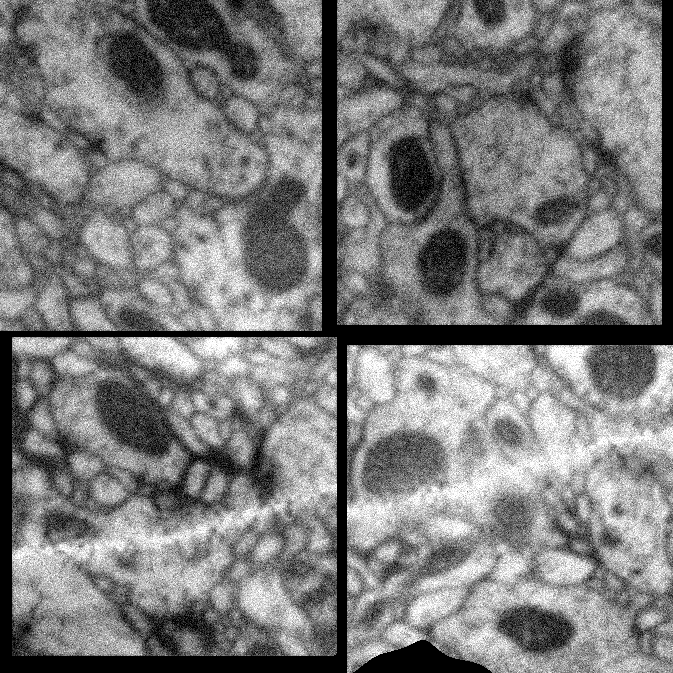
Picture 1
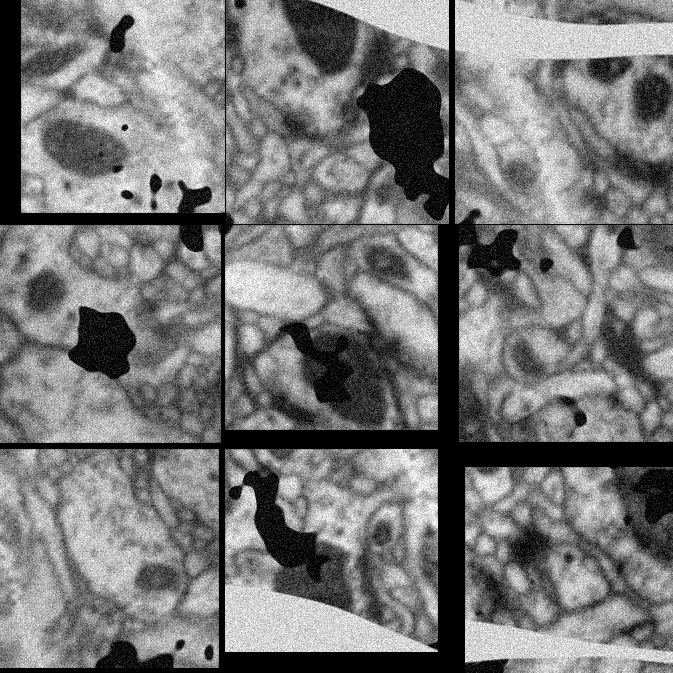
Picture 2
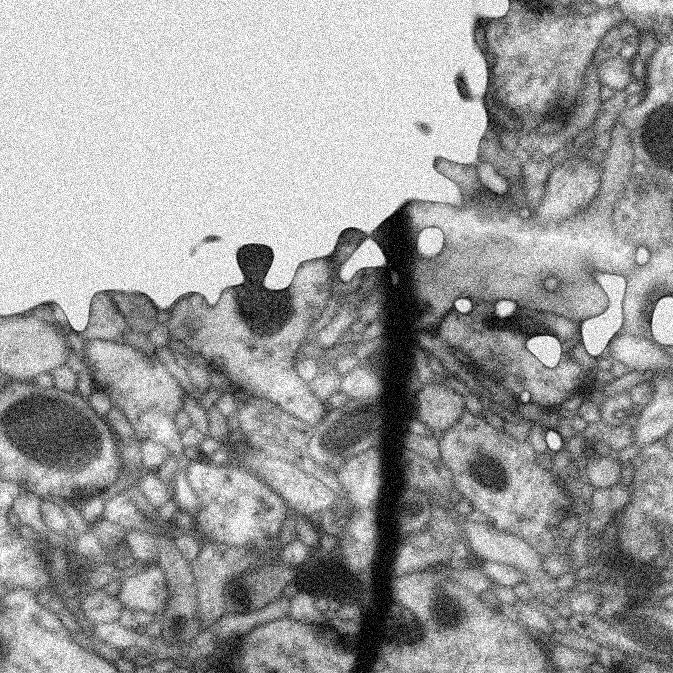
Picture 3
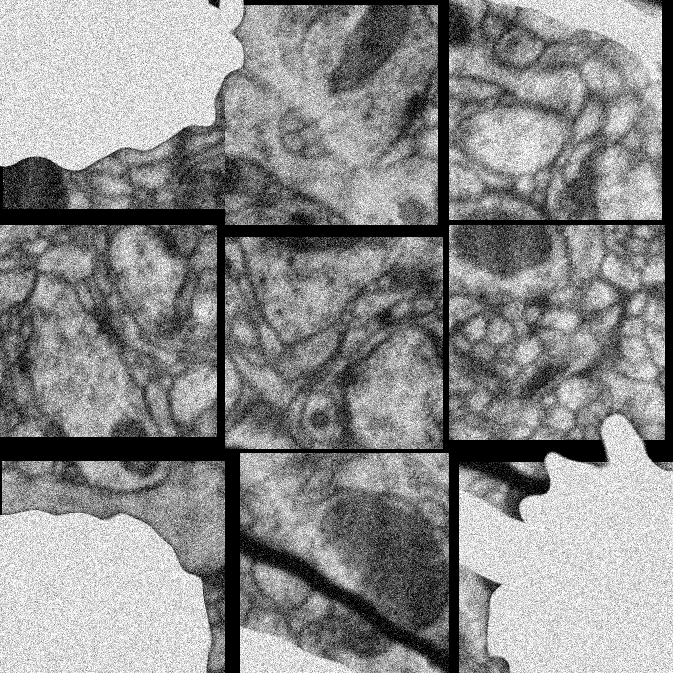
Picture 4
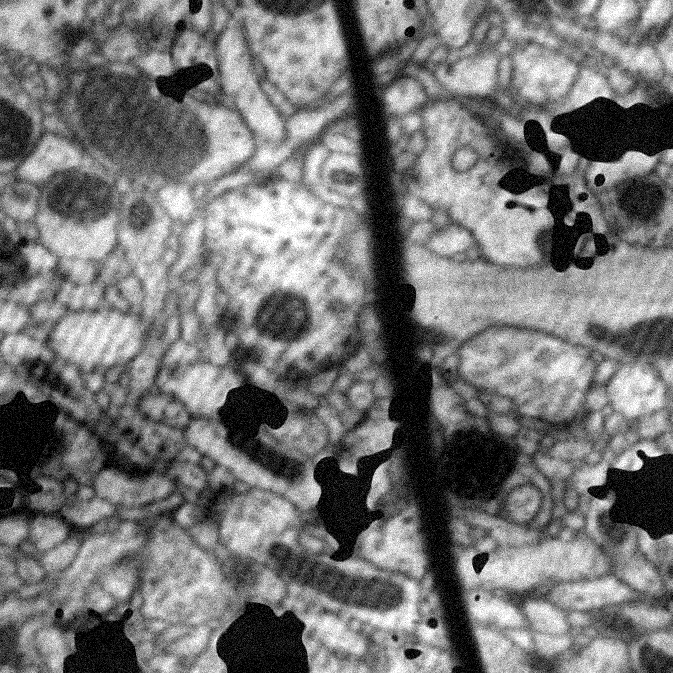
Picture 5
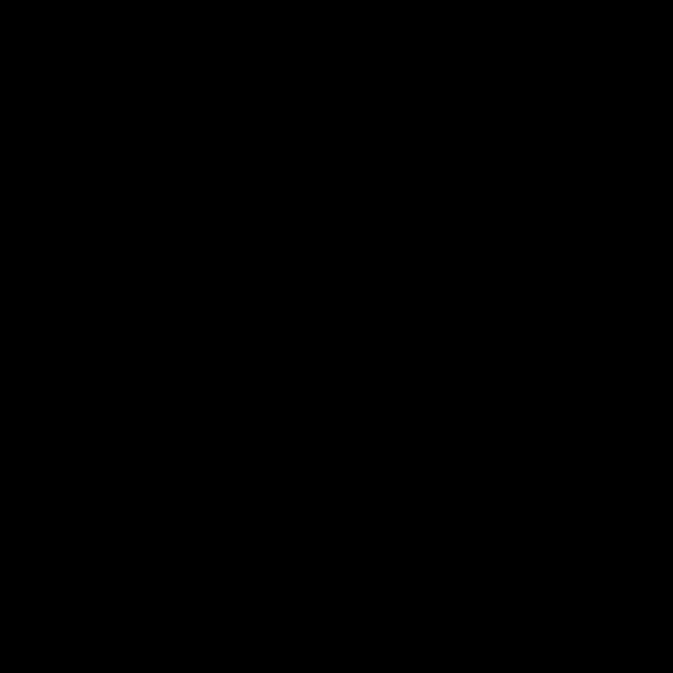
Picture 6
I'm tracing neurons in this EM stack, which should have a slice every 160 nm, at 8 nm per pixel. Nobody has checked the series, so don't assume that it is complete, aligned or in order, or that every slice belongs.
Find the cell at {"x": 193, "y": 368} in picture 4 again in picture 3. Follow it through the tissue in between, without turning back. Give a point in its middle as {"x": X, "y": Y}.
{"x": 572, "y": 187}

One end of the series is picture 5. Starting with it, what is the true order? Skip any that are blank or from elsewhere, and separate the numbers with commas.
5, 4, 3, 2, 1

